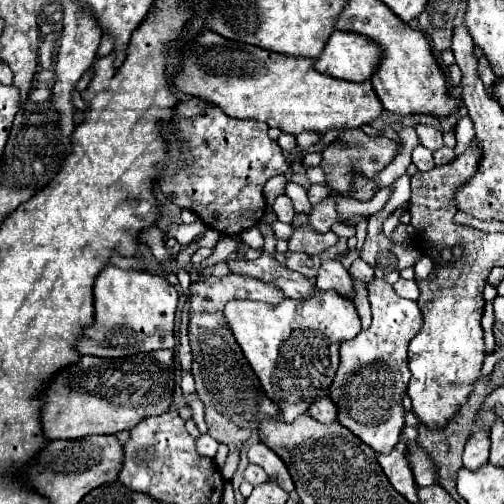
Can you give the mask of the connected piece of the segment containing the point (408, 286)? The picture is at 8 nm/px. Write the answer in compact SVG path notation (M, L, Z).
M399 278L399 280L393 284L393 288L395 288L395 292L397 292L399 296L409 298L409 300L415 300L415 298L419 296L419 288L417 288L415 280L403 280L403 278Z

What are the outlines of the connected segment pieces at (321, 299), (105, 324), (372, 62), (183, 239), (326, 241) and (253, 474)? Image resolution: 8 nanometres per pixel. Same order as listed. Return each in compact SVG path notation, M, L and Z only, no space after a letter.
M319 290L303 300L283 298L279 304L231 300L223 316L265 394L281 408L287 422L293 422L315 400L327 396L339 366L339 344L361 332L355 302L335 290Z
M105 266L95 278L93 288L95 318L93 324L83 328L77 338L77 352L119 358L137 352L151 352L161 348L175 348L173 324L177 310L177 290L163 276L143 270L121 270Z
M335 30L319 58L315 58L315 70L349 82L369 80L377 68L379 50L367 40L369 38L361 38L351 32Z
M195 220L193 224L177 224L177 222L173 222L173 224L169 224L167 226L167 230L165 230L165 238L175 238L181 246L189 246L189 244L193 244L203 232L207 230L207 226L205 226L205 222L201 222L201 220Z
M305 226L295 228L293 236L287 240L289 252L305 252L305 254L309 254L309 256L321 254L323 250L331 248L335 242L337 242L337 236L335 236L333 232L319 234L319 232L315 232L315 230L305 228Z
M249 464L249 466L247 466L247 472L243 472L243 478L245 478L247 482L251 482L253 486L257 486L259 482L265 482L265 480L267 480L267 474L263 472L261 466Z

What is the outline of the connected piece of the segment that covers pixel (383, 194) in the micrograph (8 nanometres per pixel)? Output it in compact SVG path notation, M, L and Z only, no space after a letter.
M381 188L375 192L375 196L369 201L359 201L355 198L349 198L349 196L343 196L339 192L331 189L331 196L335 198L337 202L337 214L341 216L341 222L351 222L353 216L361 216L375 214L379 210L383 209L383 206L389 199L389 188Z

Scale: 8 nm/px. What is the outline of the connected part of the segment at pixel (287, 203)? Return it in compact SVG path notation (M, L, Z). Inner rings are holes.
M285 194L277 196L271 208L273 208L273 212L277 214L277 218L279 218L281 222L291 222L291 220L293 220L293 214L295 214L295 210L293 210L293 204L291 204L291 200L289 200Z

